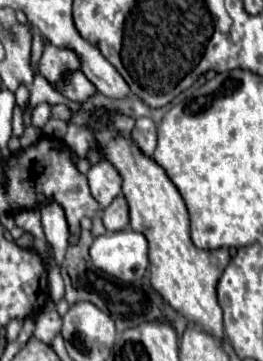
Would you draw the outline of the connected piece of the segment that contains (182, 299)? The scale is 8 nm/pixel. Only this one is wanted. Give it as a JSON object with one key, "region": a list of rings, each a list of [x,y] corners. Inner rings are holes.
{"region":[[[96,107],[92,113],[92,123],[88,123],[88,127],[94,129],[94,149],[98,149],[102,157],[110,161],[122,175],[122,195],[130,207],[130,227],[148,239],[152,287],[188,321],[220,339],[224,331],[222,309],[216,301],[216,281],[226,269],[230,253],[226,249],[204,251],[194,247],[190,239],[186,203],[166,171],[154,159],[146,157],[132,139],[132,117],[120,111]]]}

